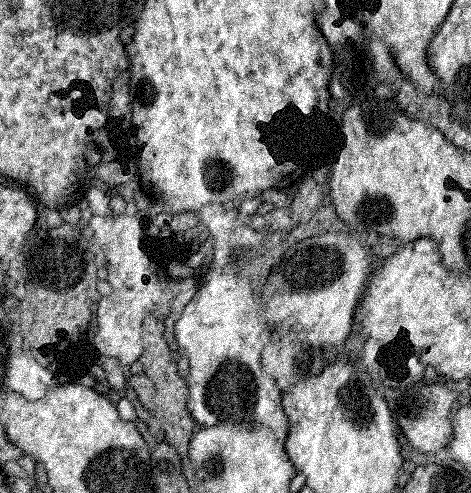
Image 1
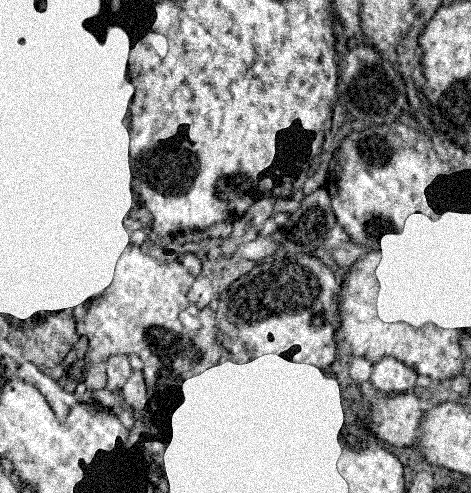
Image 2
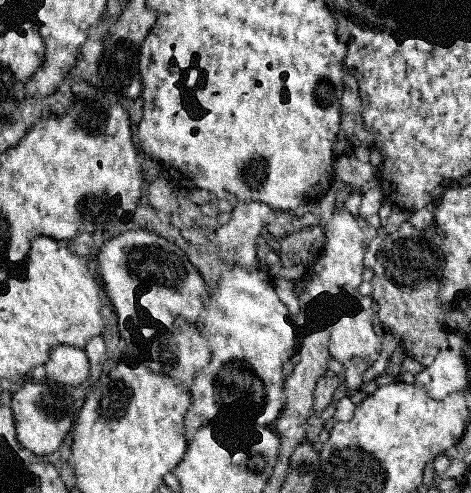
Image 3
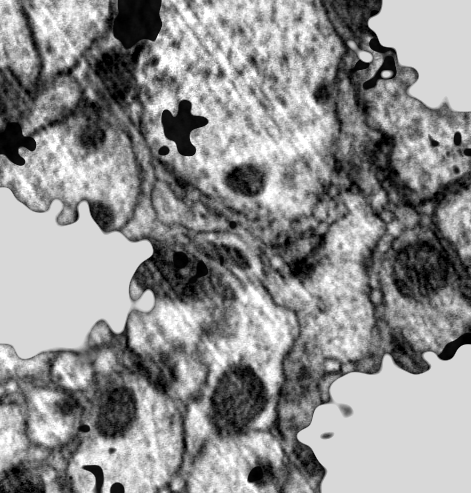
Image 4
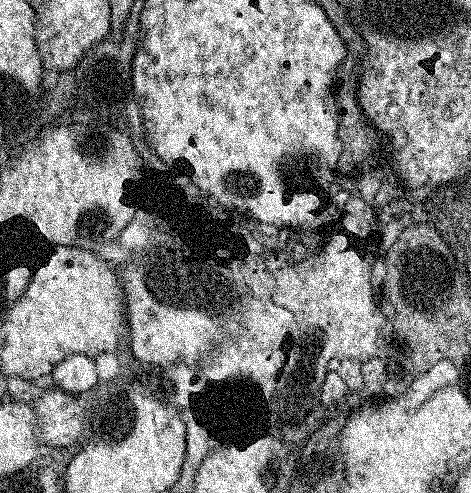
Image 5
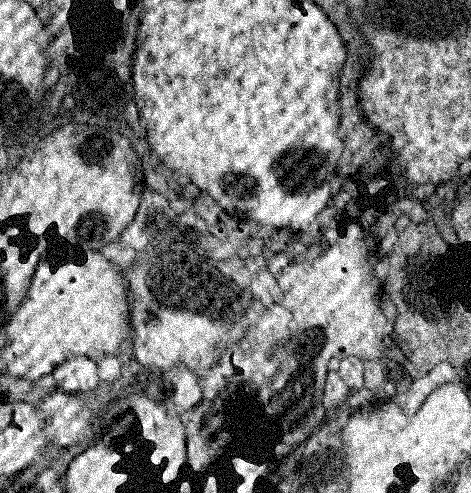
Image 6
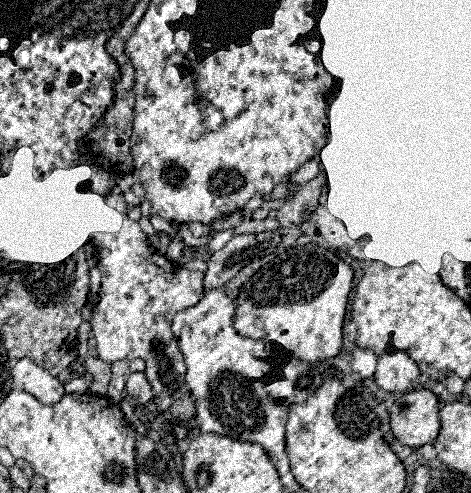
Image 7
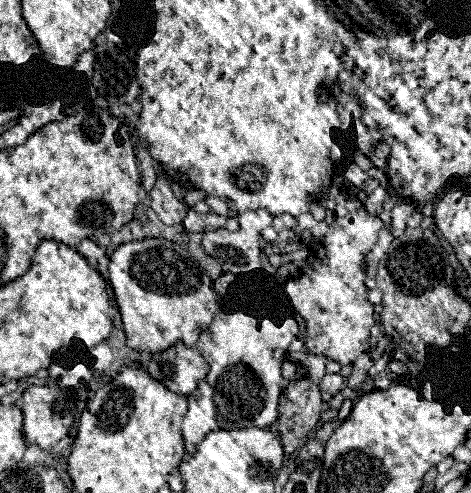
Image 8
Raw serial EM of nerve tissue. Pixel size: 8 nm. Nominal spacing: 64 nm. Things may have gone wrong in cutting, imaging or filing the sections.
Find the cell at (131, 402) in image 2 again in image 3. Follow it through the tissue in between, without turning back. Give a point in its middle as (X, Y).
(326, 387)

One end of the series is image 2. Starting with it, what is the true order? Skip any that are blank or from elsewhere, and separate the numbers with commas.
2, 6, 5, 7, 4, 8, 1, 3

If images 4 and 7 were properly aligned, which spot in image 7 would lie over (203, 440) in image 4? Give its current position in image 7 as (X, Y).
(267, 440)

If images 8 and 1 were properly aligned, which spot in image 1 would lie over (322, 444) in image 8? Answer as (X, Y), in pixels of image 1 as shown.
(148, 444)

